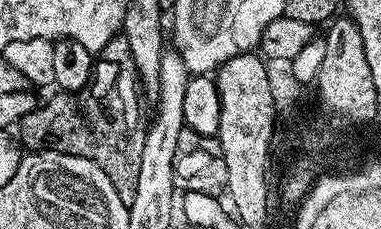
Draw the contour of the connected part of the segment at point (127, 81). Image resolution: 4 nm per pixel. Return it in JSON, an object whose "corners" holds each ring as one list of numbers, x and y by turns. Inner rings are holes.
{"corners":[[116,37,105,45,101,58,94,64,91,79,79,91,59,91,48,103,40,102,33,113,29,113,17,124,17,139,28,152,60,151,66,155,76,155,93,160,103,170,105,177,113,181,113,189,128,205,137,193,137,176,141,170,141,149,145,145,145,119,139,116,139,99,141,91,137,86,137,76,133,57,129,53,129,41]]}

